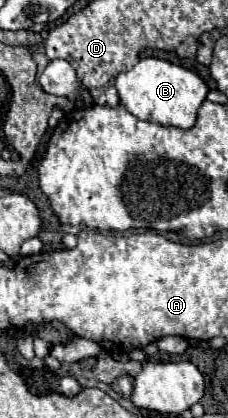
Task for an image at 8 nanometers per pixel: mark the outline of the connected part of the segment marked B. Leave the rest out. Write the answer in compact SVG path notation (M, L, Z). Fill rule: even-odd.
M158 57L140 59L130 71L120 73L114 85L118 89L120 101L132 115L144 121L174 125L180 129L190 129L196 123L198 109L208 95L208 85L202 81L198 73Z

